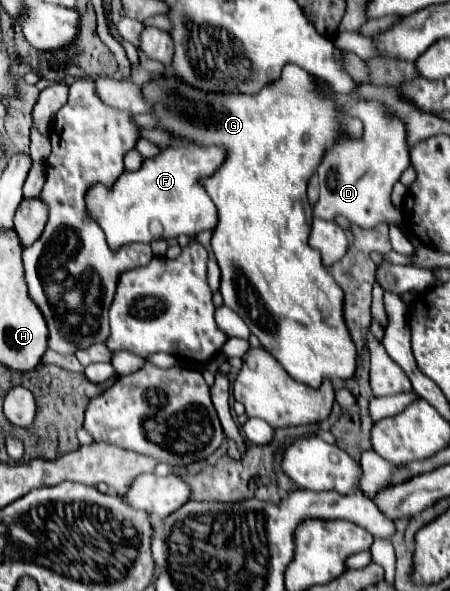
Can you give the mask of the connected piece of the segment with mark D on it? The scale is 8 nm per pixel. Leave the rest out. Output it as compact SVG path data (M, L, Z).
M360 100L348 112L364 120L364 134L360 138L344 138L326 152L318 168L320 200L314 208L314 216L322 220L344 216L364 230L370 230L378 224L402 224L404 218L392 204L390 194L392 186L410 164L404 124L400 118L394 118L392 122L386 120L384 106L374 100Z

